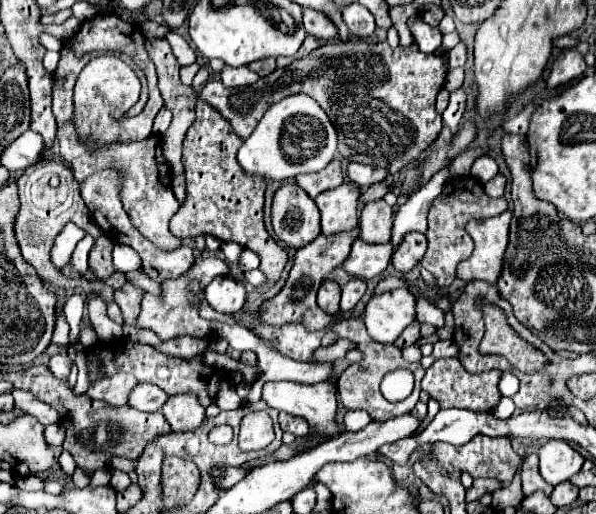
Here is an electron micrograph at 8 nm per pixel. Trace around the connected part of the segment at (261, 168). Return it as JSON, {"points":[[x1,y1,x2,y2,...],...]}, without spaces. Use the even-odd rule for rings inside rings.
{"points":[[291,95,291,97,287,97,287,99,283,99,283,101,275,103,275,105,271,105,265,111,263,119,257,123,255,131,251,133,251,137,241,145,237,159,239,159,239,165,247,173,251,173,251,175,261,175,265,179,275,179,275,181,287,181,287,179,295,179,295,175,299,175,299,173,317,173,317,171,321,171,335,157,335,153,337,153,337,133,335,133,331,121,329,121,329,117,317,105,317,101,313,97,309,97,309,95],[295,115,313,117,315,121,319,121,323,125,323,131,325,131,325,143,323,143,323,147,315,155,311,155,309,159,303,159,303,161,289,161,285,157,283,149,281,149,281,143,279,143,285,119,295,117]]}

